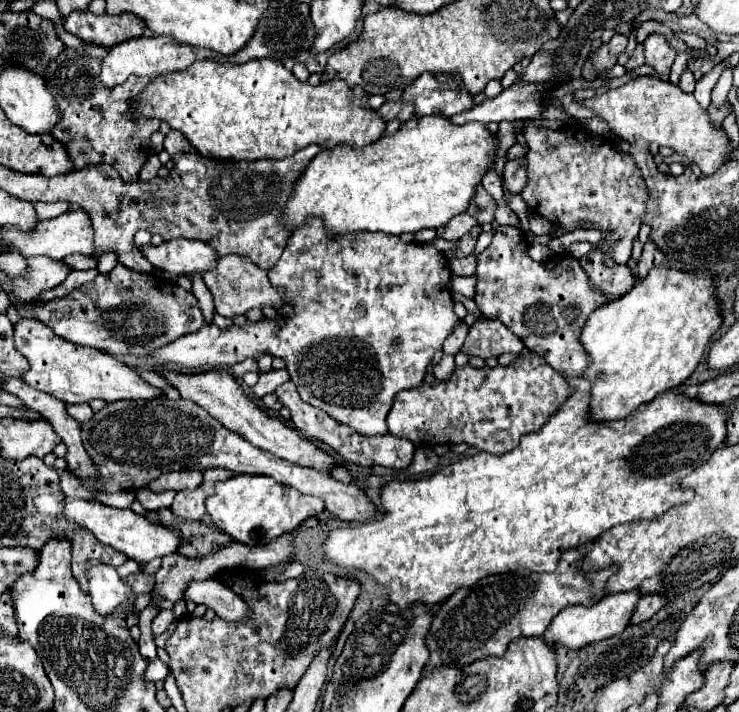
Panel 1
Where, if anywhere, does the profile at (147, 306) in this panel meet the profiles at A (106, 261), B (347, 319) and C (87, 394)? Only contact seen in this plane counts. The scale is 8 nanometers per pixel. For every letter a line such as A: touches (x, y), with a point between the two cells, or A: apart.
A: touches (110, 271)
B: touches (177, 338)
C: touches (66, 339)

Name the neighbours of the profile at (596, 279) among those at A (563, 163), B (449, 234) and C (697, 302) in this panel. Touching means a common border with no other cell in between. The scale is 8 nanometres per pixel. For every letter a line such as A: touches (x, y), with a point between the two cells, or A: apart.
A: touches (609, 256)
B: apart
C: touches (623, 294)

